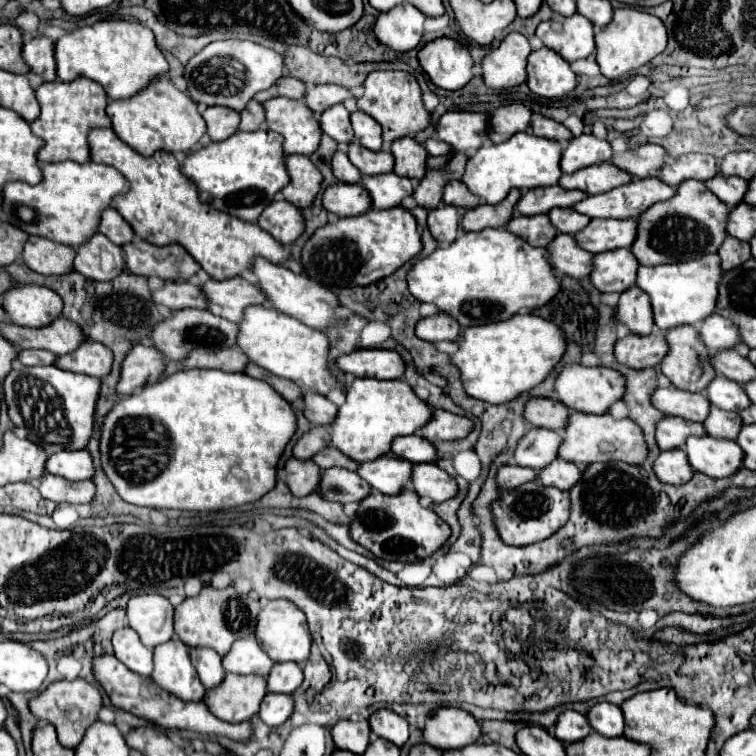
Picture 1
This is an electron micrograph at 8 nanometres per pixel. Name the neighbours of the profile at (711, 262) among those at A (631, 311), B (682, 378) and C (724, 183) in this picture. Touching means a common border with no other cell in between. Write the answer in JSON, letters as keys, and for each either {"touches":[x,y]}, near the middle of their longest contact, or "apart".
{"A":{"touches":[650,302]},"B":{"touches":[680,325]},"C":"apart"}

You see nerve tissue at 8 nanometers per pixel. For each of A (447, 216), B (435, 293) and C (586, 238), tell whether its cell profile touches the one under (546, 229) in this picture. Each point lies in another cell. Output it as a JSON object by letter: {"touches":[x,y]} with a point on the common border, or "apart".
{"A":"apart","B":{"touches":[524,239]},"C":"apart"}

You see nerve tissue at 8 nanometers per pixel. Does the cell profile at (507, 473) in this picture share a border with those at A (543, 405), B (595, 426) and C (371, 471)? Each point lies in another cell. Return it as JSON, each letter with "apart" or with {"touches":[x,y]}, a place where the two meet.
{"A":"apart","B":"apart","C":"apart"}

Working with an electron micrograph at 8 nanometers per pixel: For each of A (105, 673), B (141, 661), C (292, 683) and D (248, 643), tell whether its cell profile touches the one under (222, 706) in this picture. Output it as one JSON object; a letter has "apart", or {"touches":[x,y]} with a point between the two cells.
{"A":{"touches":[221,718]},"B":"apart","C":{"touches":[266,685]},"D":{"touches":[246,674]}}

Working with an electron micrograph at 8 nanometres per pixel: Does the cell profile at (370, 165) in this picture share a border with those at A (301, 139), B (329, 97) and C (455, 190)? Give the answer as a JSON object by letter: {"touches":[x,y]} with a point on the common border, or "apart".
{"A":"apart","B":"apart","C":"apart"}

